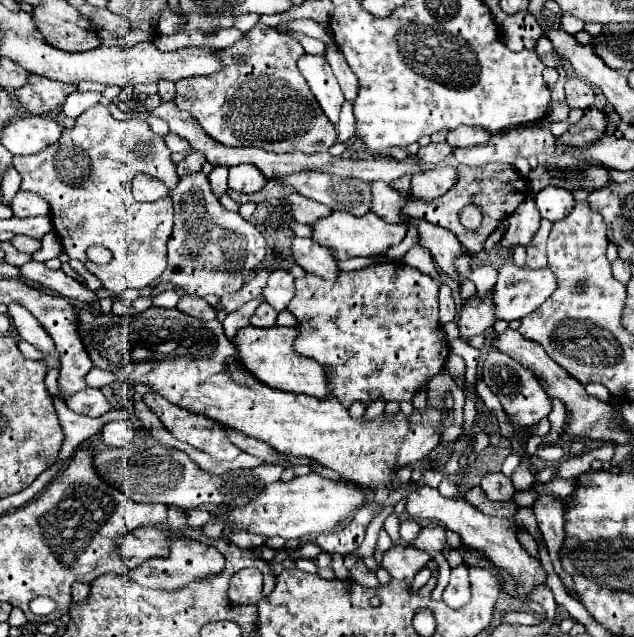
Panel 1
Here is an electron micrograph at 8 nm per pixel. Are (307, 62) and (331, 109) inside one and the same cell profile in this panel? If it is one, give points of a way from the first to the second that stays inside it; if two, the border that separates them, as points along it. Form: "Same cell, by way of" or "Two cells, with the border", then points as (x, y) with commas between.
Same cell, by way of (318, 86)

